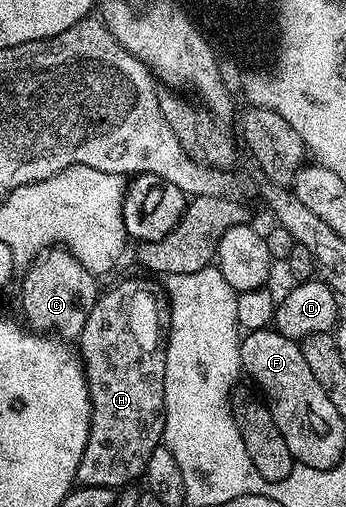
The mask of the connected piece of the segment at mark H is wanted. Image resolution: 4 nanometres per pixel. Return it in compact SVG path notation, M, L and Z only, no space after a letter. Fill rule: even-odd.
M132 278L110 287L105 294L103 291L90 308L90 316L86 316L78 353L84 364L92 419L86 452L82 452L76 473L79 485L133 485L143 479L150 455L163 443L166 318L160 315L162 298L157 294L146 283Z

